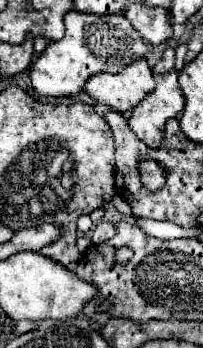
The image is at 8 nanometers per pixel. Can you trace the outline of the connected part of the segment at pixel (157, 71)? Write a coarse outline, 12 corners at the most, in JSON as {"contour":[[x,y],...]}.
{"contour":[[173,48],[153,66],[155,90],[129,128],[161,148],[165,122],[183,110]]}

